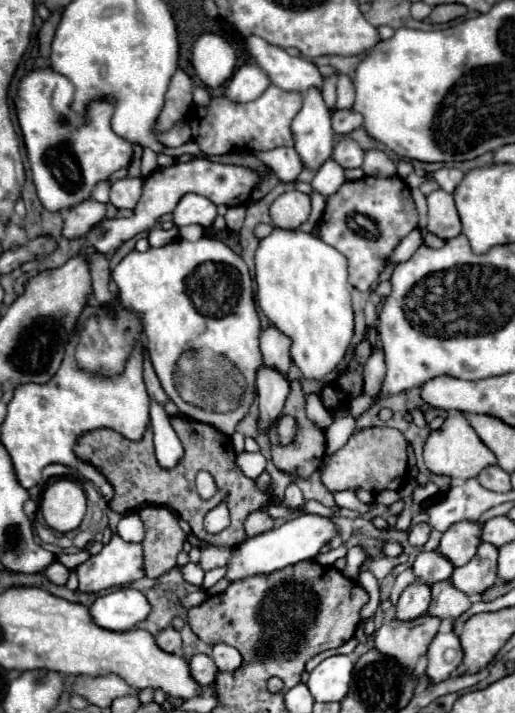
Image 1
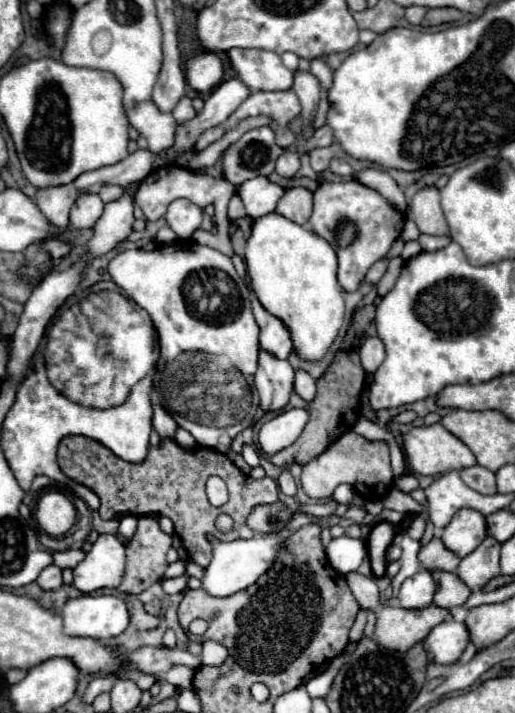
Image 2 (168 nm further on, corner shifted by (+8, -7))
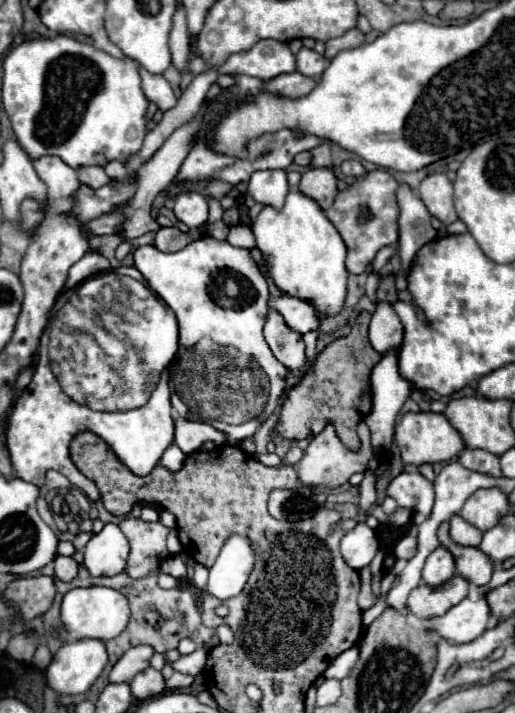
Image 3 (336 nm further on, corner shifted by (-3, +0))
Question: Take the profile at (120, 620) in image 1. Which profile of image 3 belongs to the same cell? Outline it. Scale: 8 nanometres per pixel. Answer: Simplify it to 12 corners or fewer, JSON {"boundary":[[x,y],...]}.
{"boundary":[[105,586],[73,588],[61,622],[73,640],[119,636],[127,598]]}

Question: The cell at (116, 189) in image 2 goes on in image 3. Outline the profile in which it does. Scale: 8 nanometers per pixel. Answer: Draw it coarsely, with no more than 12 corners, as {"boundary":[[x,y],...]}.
{"boundary":[[109,162],[105,172],[109,178],[123,180],[127,170],[121,162]]}

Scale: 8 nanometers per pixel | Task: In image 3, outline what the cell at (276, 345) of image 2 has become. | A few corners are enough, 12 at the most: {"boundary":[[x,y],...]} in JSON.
{"boundary":[[301,298],[269,300],[287,326],[301,334],[319,328],[321,314]]}

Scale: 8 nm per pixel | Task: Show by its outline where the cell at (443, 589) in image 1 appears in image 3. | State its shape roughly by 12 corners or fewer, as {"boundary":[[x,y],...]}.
{"boundary":[[449,522],[439,542],[455,556],[459,576],[479,586],[491,580],[491,558],[475,546],[455,546]]}

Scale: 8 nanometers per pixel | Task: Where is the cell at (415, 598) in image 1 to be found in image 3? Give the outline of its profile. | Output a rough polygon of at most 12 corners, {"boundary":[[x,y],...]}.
{"boundary":[[437,546],[425,562],[421,582],[441,586],[455,576],[455,558]]}

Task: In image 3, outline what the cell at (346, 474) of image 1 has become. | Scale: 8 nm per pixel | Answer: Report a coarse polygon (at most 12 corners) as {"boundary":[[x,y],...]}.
{"boundary":[[327,424],[293,466],[305,486],[337,488],[365,472],[373,456],[369,428],[351,452]]}

